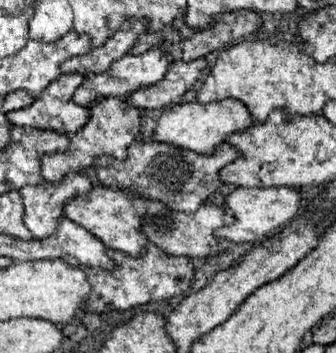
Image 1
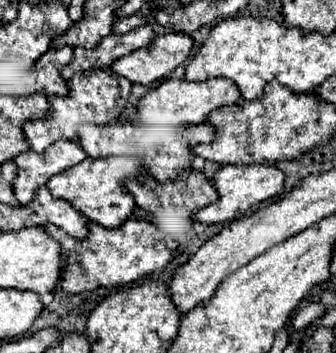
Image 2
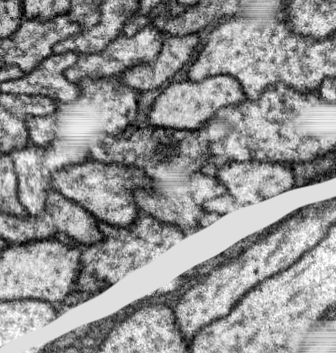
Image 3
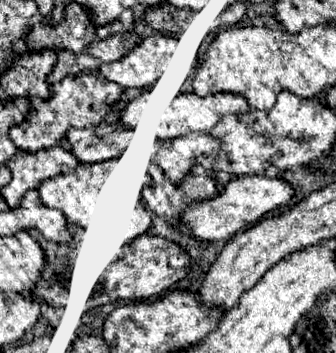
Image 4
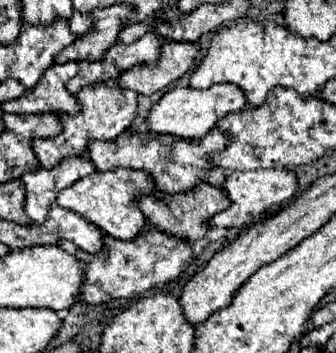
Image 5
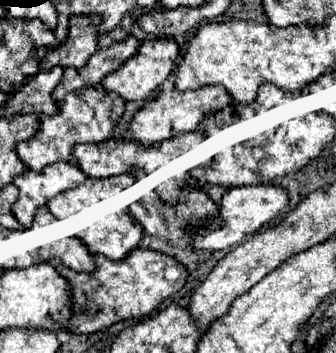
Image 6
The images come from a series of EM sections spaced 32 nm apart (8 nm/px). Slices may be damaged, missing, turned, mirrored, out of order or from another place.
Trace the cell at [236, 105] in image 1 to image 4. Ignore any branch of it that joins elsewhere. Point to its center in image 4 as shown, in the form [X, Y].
[172, 117]

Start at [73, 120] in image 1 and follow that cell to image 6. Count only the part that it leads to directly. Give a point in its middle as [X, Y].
[36, 98]

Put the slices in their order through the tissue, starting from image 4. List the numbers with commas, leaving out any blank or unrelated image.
4, 6, 2, 5, 3, 1

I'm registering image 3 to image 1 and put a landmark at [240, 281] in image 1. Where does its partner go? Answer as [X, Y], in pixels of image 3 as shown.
[244, 276]

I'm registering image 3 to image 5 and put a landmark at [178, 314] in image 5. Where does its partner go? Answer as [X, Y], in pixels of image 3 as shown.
[175, 321]

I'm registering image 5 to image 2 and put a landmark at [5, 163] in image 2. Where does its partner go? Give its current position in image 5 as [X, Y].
[13, 180]

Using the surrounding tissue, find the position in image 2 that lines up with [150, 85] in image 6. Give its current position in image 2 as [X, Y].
[157, 72]

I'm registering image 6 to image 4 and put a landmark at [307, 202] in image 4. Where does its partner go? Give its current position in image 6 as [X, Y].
[299, 209]

